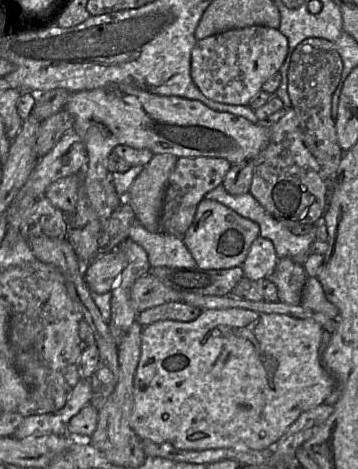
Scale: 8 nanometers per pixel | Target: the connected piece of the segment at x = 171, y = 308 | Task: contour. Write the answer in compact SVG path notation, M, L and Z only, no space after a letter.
M166 302L138 313L137 321L146 327L162 320L191 322L198 318L201 310L183 302Z

